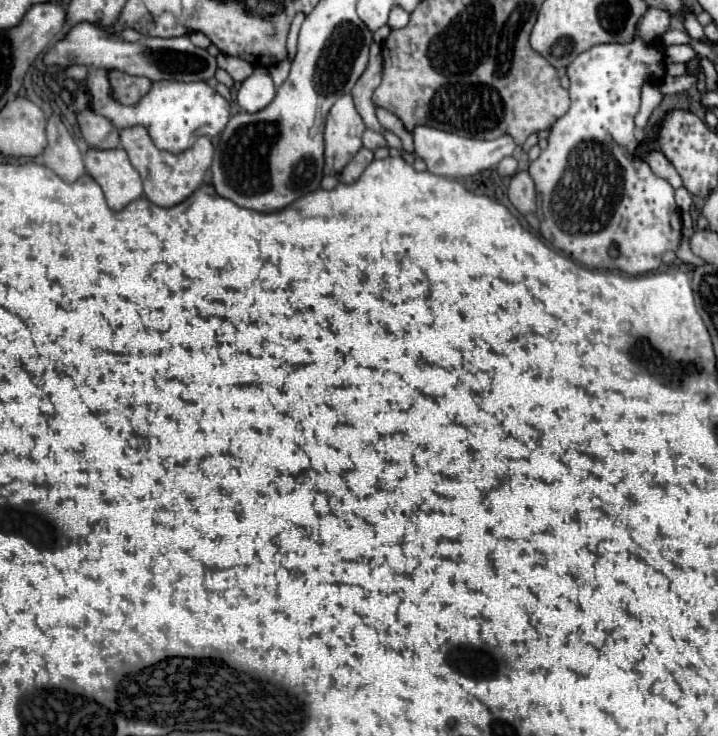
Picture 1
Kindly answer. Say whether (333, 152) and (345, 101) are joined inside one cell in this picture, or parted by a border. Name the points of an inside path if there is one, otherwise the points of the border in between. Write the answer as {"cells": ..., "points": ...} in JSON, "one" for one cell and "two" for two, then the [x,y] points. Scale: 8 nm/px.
{"cells":"one","points":[[336,139]]}

